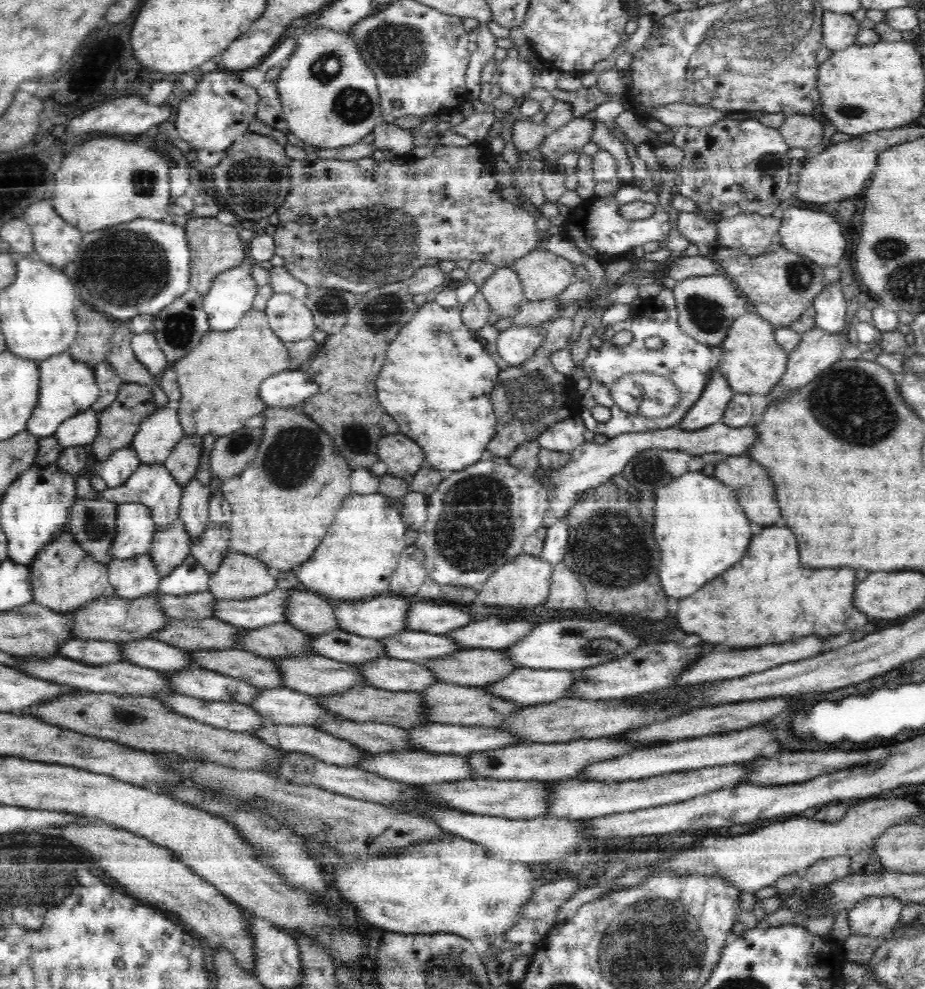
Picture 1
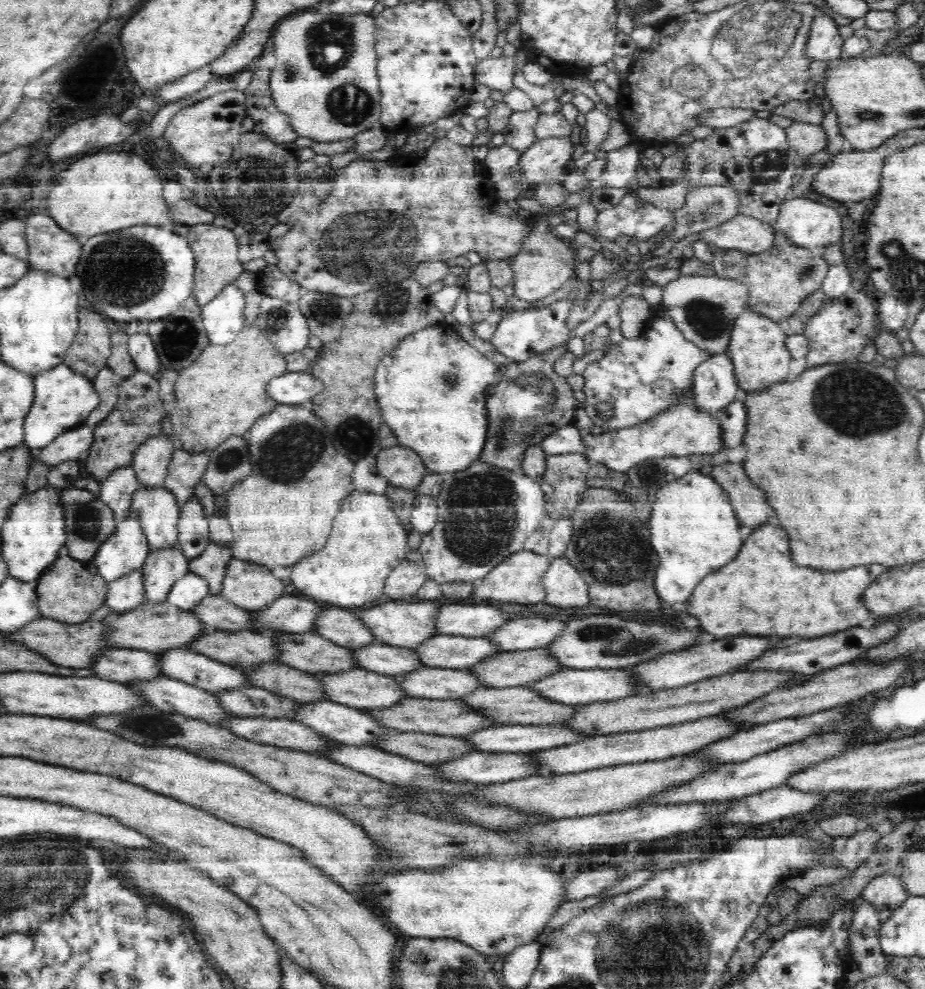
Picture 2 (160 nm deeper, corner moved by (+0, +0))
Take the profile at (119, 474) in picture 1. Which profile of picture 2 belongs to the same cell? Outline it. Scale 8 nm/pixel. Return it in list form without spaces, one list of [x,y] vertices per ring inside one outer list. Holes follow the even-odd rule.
[[[120,466],[110,472],[110,476],[101,484],[100,498],[114,512],[116,522],[122,522],[128,516],[132,506],[132,496],[140,486],[136,473],[131,466]]]

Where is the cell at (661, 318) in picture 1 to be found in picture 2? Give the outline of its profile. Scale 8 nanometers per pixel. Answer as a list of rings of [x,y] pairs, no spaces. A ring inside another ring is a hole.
[[[667,312],[651,318],[644,326],[644,332],[636,339],[624,338],[620,329],[610,332],[610,348],[605,355],[597,361],[588,364],[583,372],[584,386],[582,392],[585,394],[585,411],[594,424],[594,430],[609,433],[621,428],[628,428],[641,422],[654,418],[658,413],[676,404],[686,391],[693,386],[694,370],[701,362],[711,357],[711,352],[700,350],[693,342],[690,342],[674,324],[674,321],[667,316]],[[608,402],[613,407],[613,417],[600,419],[596,414],[596,404]]]

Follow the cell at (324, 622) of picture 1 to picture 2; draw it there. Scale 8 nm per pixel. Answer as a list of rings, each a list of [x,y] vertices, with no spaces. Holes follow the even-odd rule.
[[[320,604],[316,618],[316,633],[322,639],[334,642],[350,651],[362,649],[376,643],[375,637],[355,618],[352,610],[332,604]]]

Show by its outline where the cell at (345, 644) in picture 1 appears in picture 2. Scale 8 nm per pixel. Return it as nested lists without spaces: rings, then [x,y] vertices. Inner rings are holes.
[[[373,643],[371,646],[350,651],[354,655],[354,661],[366,670],[391,676],[404,676],[415,669],[422,668],[424,664],[419,662],[414,650],[405,647],[396,647]]]

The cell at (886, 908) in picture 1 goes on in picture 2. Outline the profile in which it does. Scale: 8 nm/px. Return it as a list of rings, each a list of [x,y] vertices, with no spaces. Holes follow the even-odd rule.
[[[898,872],[875,876],[866,884],[860,896],[878,912],[882,909],[896,910],[908,897],[908,891]]]

